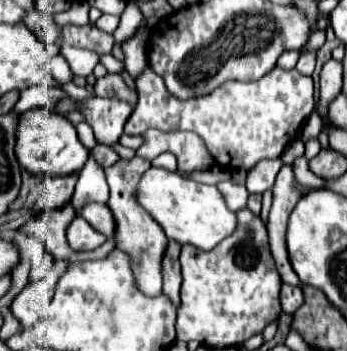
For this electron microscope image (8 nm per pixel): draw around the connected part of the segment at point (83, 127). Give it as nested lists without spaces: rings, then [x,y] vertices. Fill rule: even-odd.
[[[80,123],[80,125],[76,127],[76,131],[78,131],[78,139],[80,139],[88,149],[94,149],[94,147],[96,147],[96,137],[94,137],[92,127],[90,127],[88,123]]]

